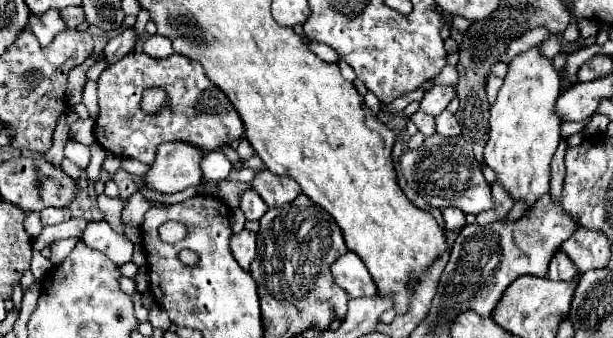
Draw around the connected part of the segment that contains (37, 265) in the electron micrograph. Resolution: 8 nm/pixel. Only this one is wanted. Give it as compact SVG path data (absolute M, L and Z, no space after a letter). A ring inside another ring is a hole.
M34 251L34 255L32 255L32 273L34 273L34 277L36 277L36 281L42 281L50 271L52 271L52 263L50 263L50 259L44 259L38 251Z

